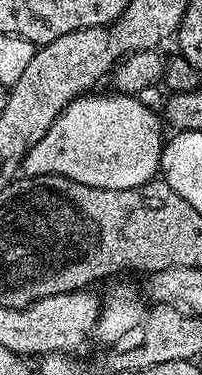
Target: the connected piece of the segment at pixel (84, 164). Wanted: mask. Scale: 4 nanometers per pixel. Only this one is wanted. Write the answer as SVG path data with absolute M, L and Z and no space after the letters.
M98 92L78 97L59 114L23 159L25 176L55 173L88 187L105 189L135 189L155 180L164 144L159 114L138 101L137 96Z

